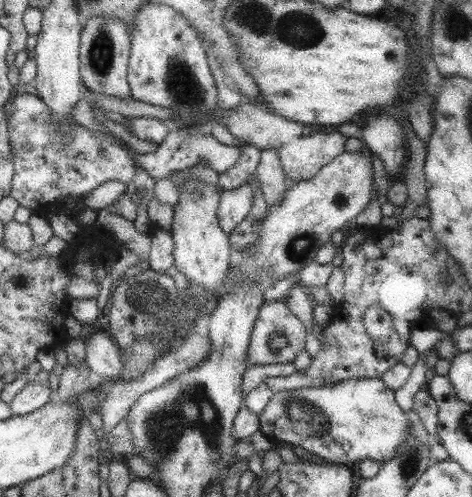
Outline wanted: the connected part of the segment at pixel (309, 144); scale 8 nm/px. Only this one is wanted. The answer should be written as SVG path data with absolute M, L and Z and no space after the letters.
M323 132L294 137L279 148L286 178L293 182L309 181L329 162L345 152L346 136Z

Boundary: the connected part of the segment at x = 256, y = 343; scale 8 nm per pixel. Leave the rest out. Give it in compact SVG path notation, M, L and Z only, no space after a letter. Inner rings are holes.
M285 299L270 301L260 309L260 314L255 322L251 348L248 349L250 364L293 363L298 354L304 350L306 334L306 326L302 324L302 320L292 314Z

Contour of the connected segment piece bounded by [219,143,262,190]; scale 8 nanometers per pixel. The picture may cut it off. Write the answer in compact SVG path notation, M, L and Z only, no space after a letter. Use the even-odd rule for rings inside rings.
M243 143L239 146L238 160L230 168L227 168L224 174L219 174L220 184L223 184L225 190L233 190L247 185L257 171L261 160L262 151L259 148Z

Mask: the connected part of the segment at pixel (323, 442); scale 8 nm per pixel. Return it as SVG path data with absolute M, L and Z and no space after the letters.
M357 378L335 382L334 385L322 385L316 388L281 390L267 402L259 415L261 432L266 437L289 442L293 446L302 446L334 465L360 462L366 459L378 462L390 461L398 448L409 437L408 422L402 414L402 407L396 404L394 392L378 378Z

